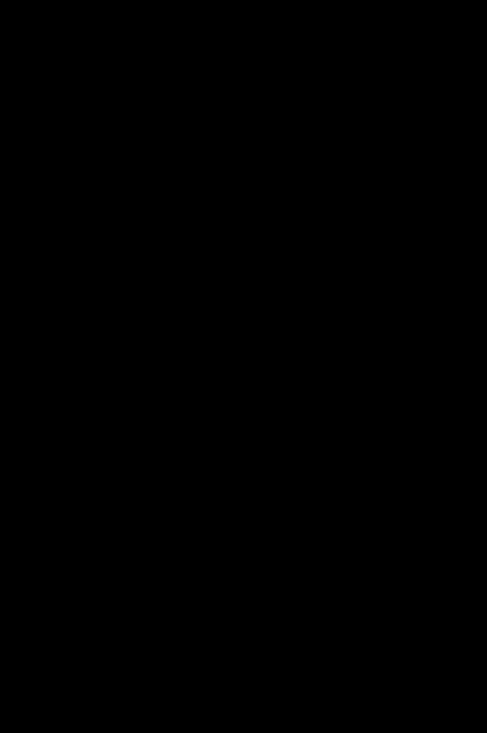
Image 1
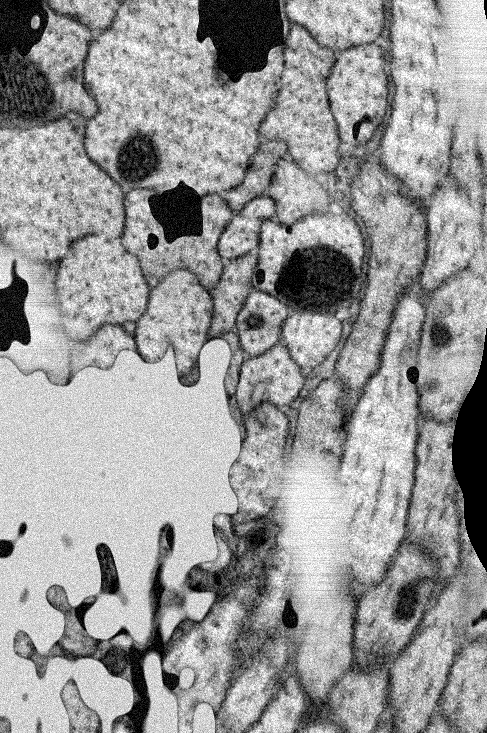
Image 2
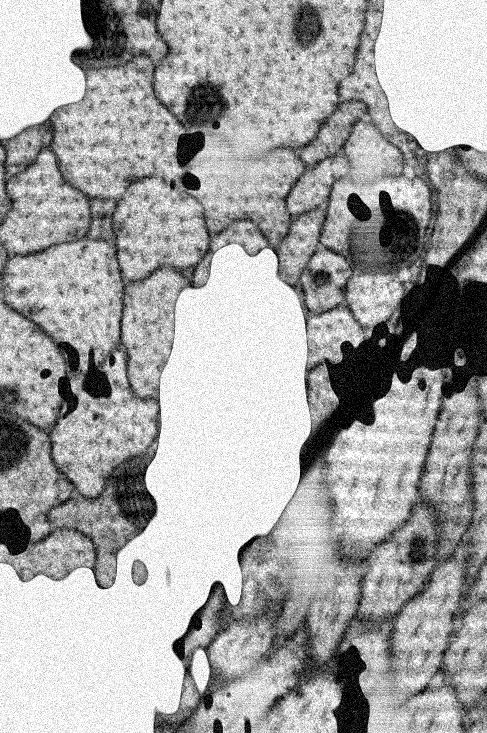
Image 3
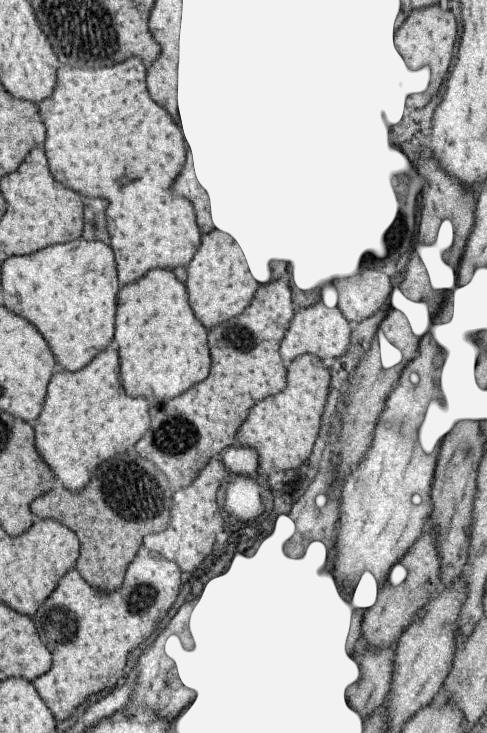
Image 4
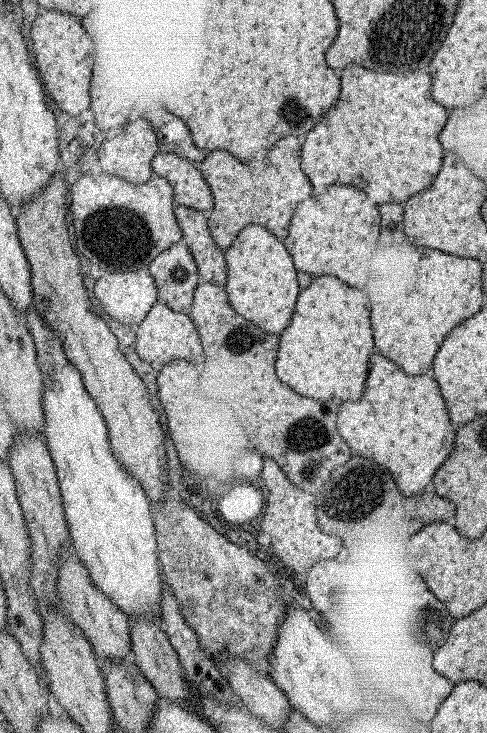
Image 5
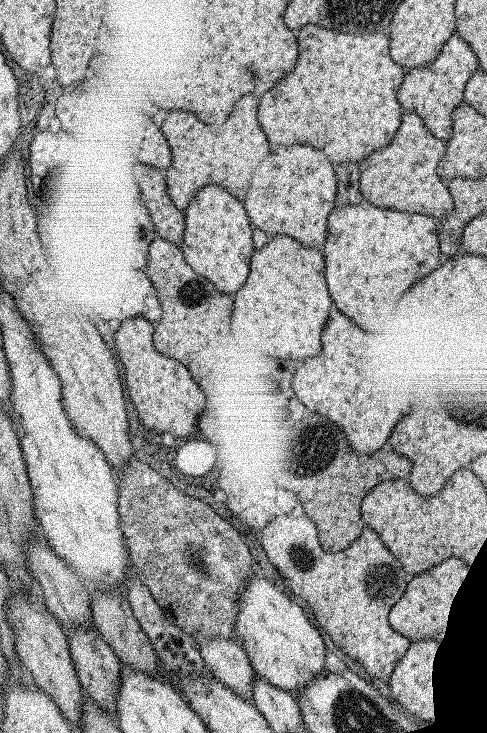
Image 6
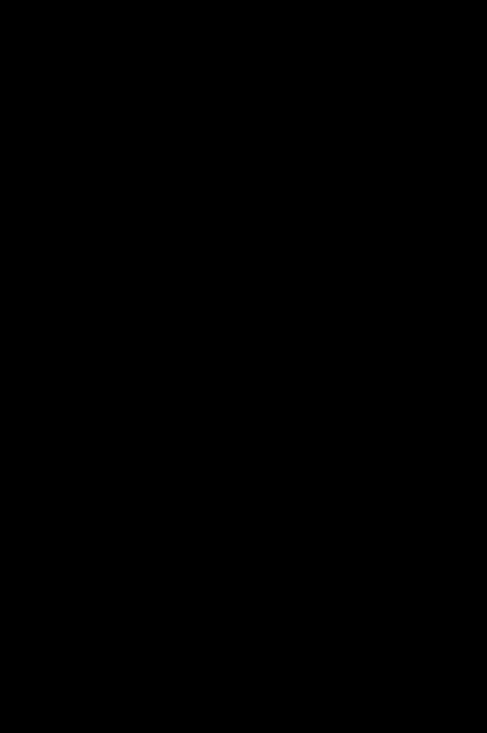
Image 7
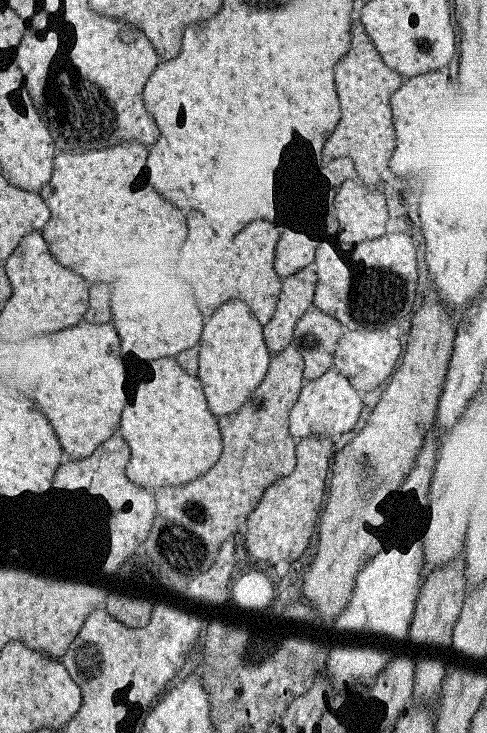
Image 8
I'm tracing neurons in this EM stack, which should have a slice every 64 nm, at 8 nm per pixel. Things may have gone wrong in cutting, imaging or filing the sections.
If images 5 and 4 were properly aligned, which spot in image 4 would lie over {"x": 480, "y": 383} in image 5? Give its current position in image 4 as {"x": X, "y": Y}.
{"x": 6, "y": 383}

